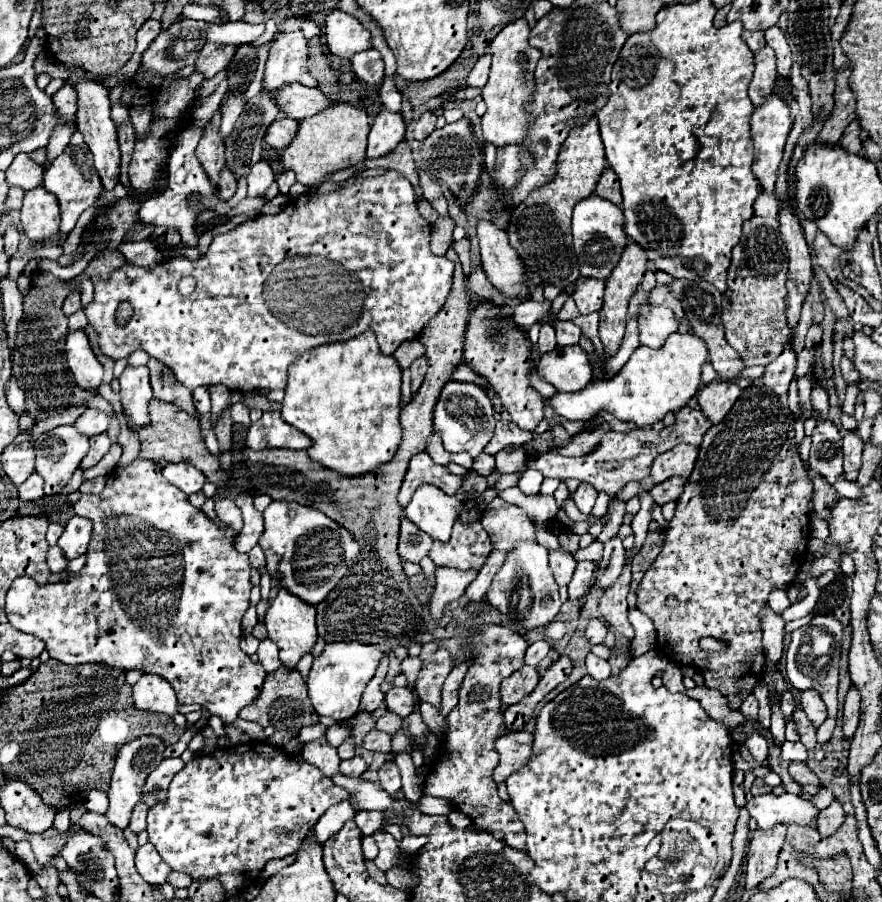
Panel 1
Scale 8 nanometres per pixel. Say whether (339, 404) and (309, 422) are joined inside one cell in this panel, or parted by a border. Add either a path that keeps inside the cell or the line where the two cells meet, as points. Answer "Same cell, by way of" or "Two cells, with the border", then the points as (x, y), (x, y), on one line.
Same cell, by way of (326, 417)

